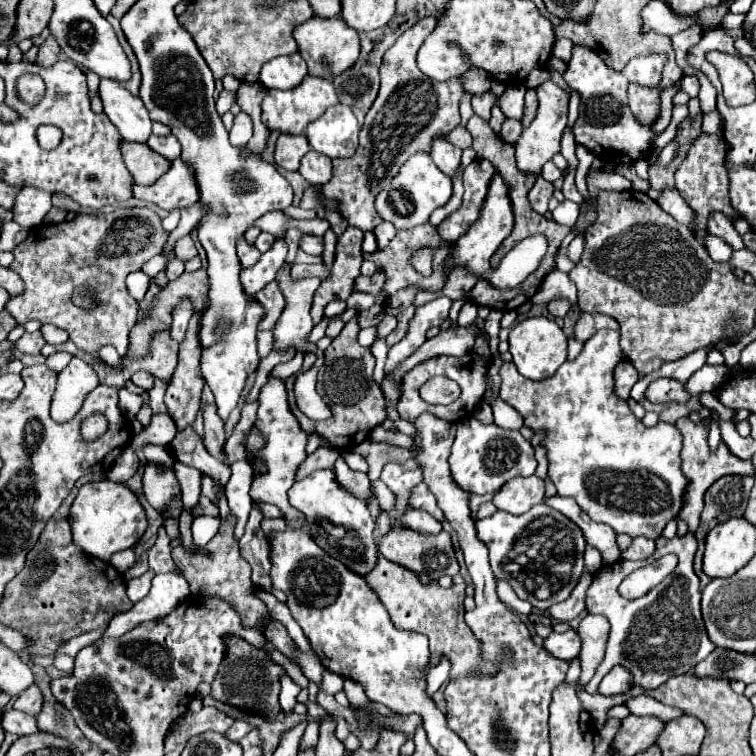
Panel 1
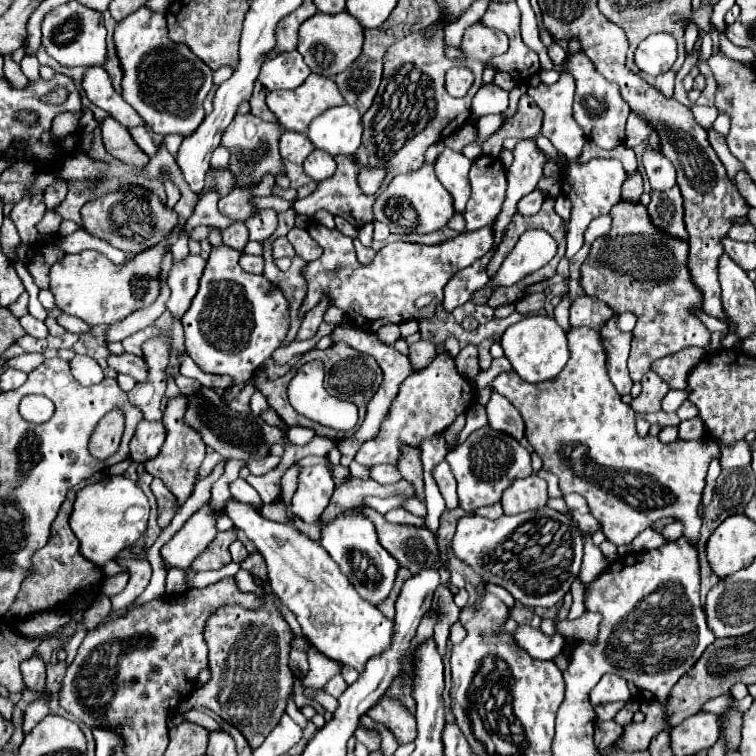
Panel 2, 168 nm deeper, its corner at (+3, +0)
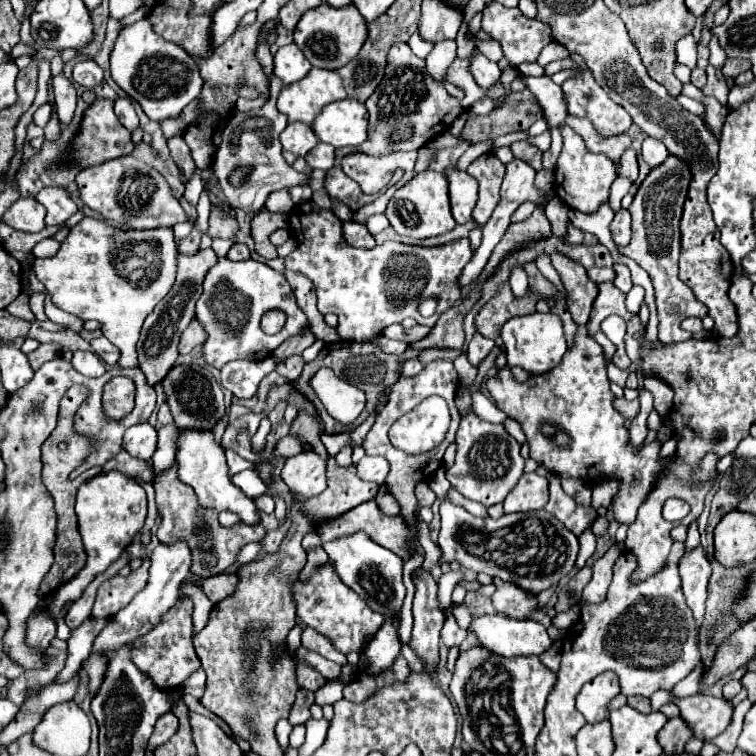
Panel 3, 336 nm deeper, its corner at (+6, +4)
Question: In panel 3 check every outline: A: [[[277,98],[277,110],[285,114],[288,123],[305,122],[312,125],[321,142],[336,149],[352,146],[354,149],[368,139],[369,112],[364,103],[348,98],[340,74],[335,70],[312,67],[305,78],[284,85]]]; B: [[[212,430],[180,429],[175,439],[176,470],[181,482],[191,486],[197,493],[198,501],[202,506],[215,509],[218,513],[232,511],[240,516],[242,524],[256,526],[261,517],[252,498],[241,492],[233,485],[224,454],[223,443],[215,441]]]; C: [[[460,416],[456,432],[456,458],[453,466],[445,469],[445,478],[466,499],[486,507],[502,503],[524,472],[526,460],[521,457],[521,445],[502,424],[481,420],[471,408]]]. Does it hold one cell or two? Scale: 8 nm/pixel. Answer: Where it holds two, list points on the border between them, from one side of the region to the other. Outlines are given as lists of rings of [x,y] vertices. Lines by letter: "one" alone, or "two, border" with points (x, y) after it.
A: two, border (347, 98), (344, 97), (331, 101), (317, 115), (312, 124)
B: one
C: one

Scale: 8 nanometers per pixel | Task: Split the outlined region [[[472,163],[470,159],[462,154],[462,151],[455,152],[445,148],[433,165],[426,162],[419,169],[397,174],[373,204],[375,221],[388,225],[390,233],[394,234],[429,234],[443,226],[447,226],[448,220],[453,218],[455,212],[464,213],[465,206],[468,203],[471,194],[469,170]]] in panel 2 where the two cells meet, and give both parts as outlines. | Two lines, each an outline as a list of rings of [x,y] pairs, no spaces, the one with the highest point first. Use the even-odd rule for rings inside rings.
[[[444,149],[433,163],[436,177],[453,198],[454,209],[464,213],[465,206],[471,194],[469,170],[472,161],[461,152]]]
[[[428,162],[421,168],[397,174],[373,204],[375,221],[389,226],[394,234],[429,234],[447,226],[455,213],[452,195],[436,177],[434,166]]]

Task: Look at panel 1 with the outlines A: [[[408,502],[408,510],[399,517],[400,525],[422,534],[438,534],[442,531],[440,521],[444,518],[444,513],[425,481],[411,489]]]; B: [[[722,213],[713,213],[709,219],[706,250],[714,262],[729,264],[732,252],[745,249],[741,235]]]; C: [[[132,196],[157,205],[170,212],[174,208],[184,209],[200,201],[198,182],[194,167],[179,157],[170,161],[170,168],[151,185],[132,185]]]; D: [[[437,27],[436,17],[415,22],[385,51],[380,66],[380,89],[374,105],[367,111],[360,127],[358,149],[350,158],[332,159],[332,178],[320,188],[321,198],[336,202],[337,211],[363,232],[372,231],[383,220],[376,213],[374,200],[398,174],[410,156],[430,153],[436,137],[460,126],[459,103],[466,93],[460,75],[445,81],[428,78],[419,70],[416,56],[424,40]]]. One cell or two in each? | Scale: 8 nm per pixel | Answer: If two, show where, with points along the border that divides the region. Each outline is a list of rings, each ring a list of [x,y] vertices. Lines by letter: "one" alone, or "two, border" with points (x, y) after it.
A: two, border (409, 507), (423, 509), (439, 521)
B: two, border (708, 233), (720, 237), (733, 251)
C: one
D: one

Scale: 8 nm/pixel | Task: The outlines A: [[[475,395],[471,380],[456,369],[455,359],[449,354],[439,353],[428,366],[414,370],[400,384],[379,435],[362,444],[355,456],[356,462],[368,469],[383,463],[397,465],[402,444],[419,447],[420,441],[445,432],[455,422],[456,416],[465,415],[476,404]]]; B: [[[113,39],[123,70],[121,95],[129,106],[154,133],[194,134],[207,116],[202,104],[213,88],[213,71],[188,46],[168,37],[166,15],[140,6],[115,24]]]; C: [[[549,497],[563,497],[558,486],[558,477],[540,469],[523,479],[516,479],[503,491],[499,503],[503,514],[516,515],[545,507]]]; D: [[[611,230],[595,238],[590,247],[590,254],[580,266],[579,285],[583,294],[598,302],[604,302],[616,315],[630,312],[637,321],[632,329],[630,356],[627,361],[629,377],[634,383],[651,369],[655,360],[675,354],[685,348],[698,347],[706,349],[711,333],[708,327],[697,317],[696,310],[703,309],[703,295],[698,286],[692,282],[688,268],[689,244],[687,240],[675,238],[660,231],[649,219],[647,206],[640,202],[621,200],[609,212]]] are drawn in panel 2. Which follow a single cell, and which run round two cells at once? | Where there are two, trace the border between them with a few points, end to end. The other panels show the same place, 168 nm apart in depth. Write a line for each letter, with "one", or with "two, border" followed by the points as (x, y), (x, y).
A: one
B: one
C: two, border (535, 475), (546, 483), (546, 492), (549, 496)
D: one

